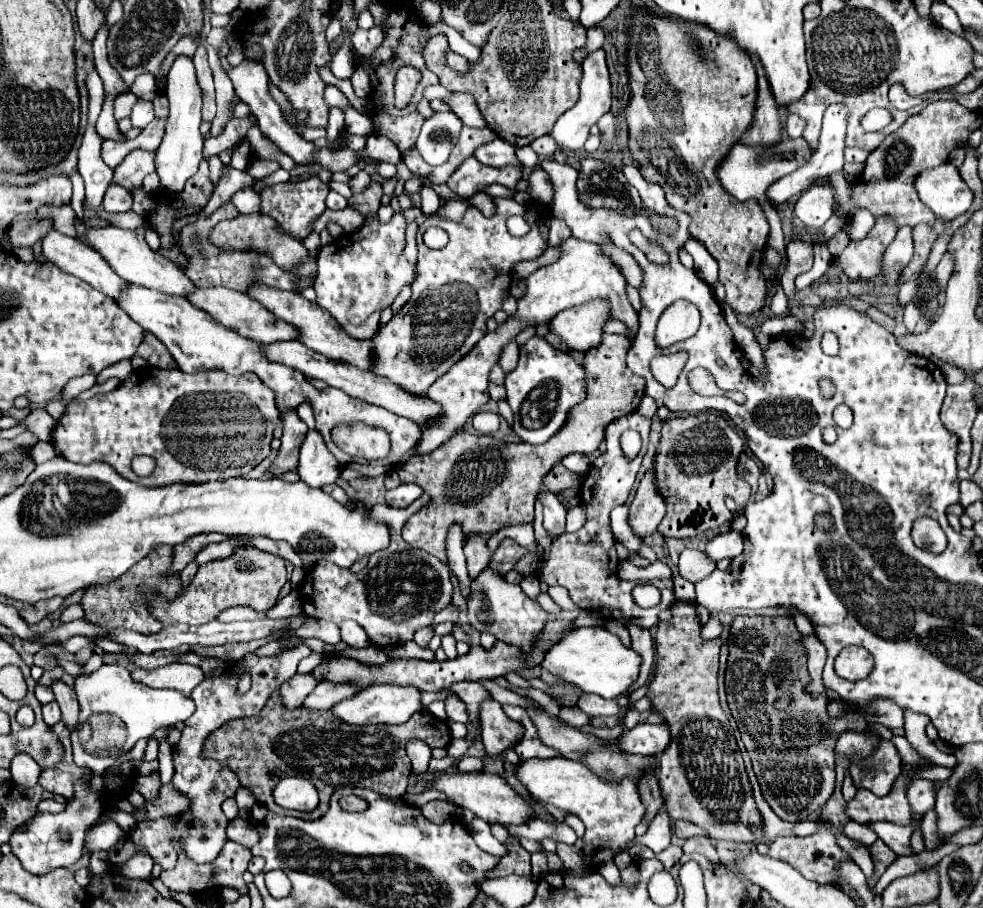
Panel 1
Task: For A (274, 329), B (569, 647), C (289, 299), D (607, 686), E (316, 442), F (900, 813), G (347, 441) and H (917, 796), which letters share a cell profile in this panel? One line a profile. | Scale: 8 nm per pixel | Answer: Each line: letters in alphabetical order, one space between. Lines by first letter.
A
B D
C
E
F
G
H

